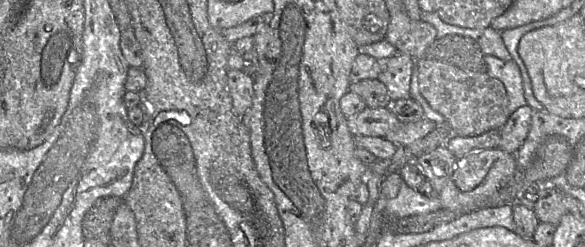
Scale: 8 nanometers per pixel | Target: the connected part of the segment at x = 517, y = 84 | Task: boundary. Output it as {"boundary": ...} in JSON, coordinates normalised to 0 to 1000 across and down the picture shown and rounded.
{"boundary":[[[829,223],[832,296],[853,320],[863,348],[868,405],[870,457],[877,462],[885,437],[901,425],[891,287],[882,251],[874,239],[860,247],[841,223]]]}

